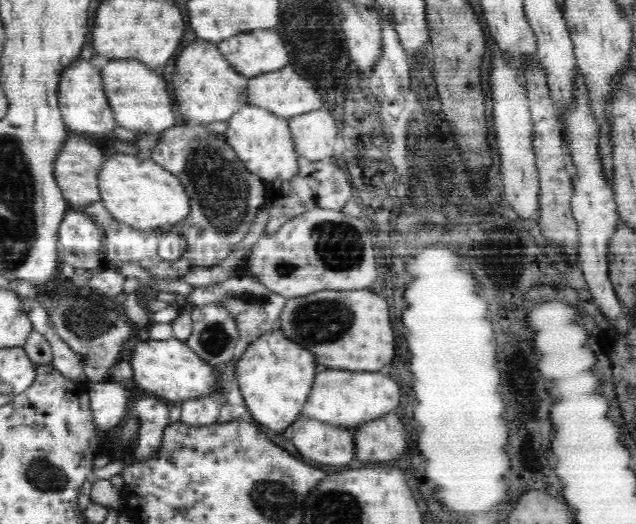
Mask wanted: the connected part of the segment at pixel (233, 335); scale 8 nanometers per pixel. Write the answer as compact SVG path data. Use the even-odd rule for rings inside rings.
M210 302L208 304L194 305L189 313L193 322L193 330L187 342L202 359L210 361L210 364L220 365L228 363L232 358L240 358L246 350L246 343L242 341L236 313L228 311L225 302Z

